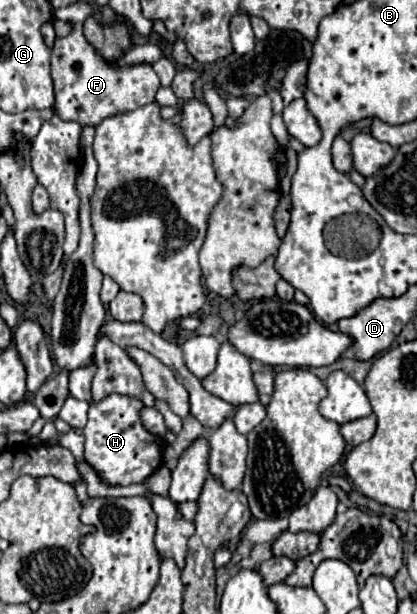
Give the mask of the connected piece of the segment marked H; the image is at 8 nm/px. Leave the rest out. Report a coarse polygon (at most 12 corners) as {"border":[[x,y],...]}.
{"border":[[97,364],[69,374],[89,402],[85,462],[109,484],[141,484],[163,466],[143,402],[91,398]]}

